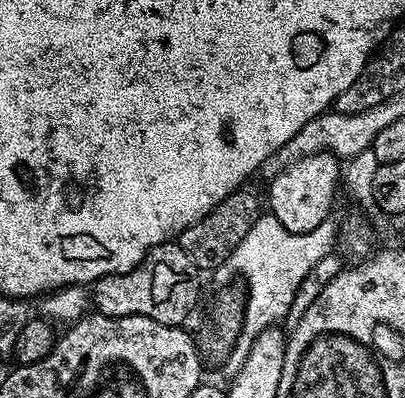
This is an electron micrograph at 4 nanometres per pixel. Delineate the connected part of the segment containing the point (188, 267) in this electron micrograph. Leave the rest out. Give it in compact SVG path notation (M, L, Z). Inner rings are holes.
M175 240L166 241L150 249L130 271L111 273L91 282L90 305L103 316L145 316L163 325L183 326L200 297L200 277L194 259Z

